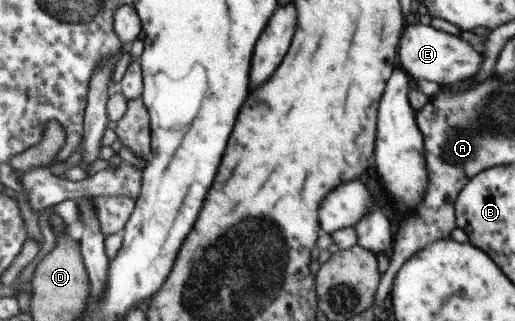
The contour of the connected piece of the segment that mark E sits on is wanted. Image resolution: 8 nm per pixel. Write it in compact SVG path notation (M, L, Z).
M410 24L402 33L397 48L398 64L405 69L411 78L416 80L430 80L441 87L463 80L474 78L482 64L482 53L459 36L434 29L431 25Z

